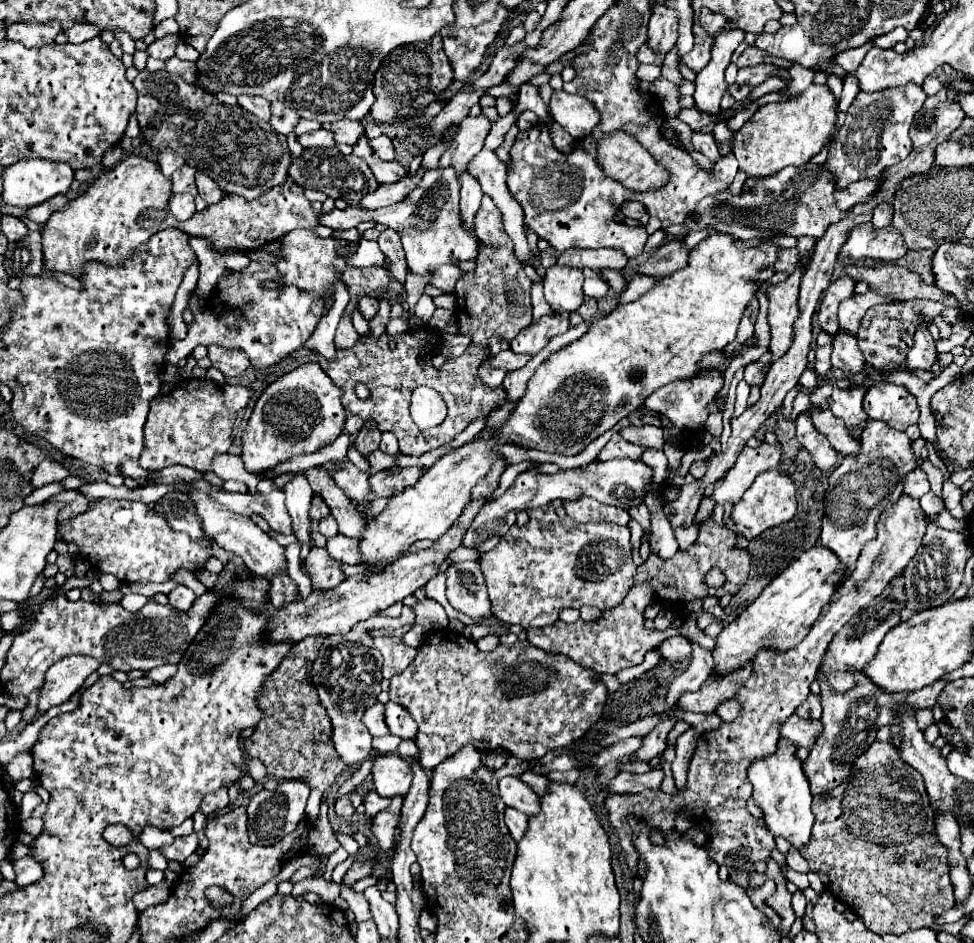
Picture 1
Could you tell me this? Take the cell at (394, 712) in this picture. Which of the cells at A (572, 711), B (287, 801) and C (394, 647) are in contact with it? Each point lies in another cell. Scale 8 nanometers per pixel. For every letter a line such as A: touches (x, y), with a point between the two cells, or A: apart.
A: touches (409, 714)
B: apart
C: apart

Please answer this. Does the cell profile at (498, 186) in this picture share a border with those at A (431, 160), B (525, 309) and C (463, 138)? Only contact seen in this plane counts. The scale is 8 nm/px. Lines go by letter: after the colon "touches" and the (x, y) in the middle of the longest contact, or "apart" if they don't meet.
A: apart
B: touches (505, 229)
C: touches (472, 158)

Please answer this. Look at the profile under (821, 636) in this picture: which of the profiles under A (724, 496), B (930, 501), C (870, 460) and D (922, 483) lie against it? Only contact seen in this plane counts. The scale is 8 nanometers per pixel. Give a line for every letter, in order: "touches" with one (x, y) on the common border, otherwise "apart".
A: apart
B: touches (923, 510)
C: touches (875, 535)
D: touches (910, 496)

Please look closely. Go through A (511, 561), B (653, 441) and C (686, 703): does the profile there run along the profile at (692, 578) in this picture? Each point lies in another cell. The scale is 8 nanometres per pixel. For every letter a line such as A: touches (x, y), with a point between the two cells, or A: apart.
A: touches (634, 574)
B: apart
C: apart

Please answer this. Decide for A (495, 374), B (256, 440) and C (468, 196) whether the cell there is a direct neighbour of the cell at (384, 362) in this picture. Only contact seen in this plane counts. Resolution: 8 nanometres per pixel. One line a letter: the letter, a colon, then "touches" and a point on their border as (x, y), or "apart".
A: touches (482, 380)
B: touches (334, 385)
C: apart

